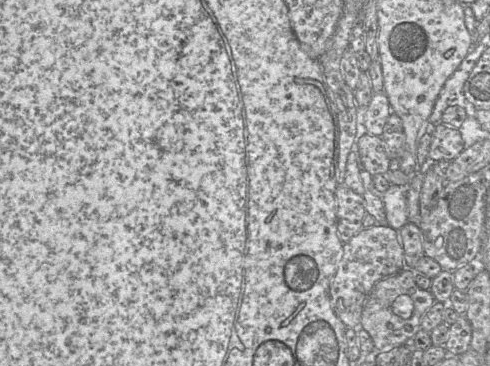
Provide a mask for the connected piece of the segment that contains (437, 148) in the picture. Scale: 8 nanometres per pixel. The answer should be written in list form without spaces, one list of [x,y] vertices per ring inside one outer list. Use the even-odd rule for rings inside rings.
[[[444,123],[435,124],[429,149],[429,161],[454,160],[465,148],[459,128]]]

